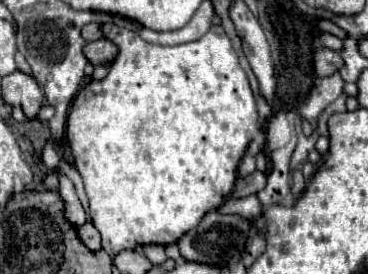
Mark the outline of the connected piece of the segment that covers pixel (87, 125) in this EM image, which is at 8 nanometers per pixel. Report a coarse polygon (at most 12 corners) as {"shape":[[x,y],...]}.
{"shape":[[117,25],[67,143],[113,257],[231,197],[259,133],[221,25]]}

